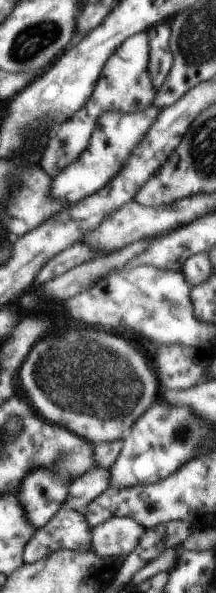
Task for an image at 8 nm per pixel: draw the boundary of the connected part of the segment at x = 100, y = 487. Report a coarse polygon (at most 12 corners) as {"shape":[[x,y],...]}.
{"shape":[[94,468],[71,484],[65,505],[84,512],[110,488],[110,472]]}

